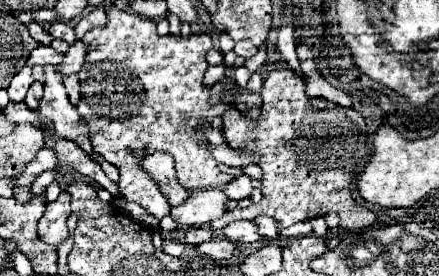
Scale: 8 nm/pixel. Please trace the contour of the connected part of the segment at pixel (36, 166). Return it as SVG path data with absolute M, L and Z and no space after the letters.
M43 148L43 150L37 154L37 158L35 158L33 162L29 162L27 166L31 166L31 172L25 176L25 180L27 180L27 184L33 184L35 178L37 178L41 172L51 170L51 166L55 166L55 154L51 154L49 148L47 148L47 150Z

